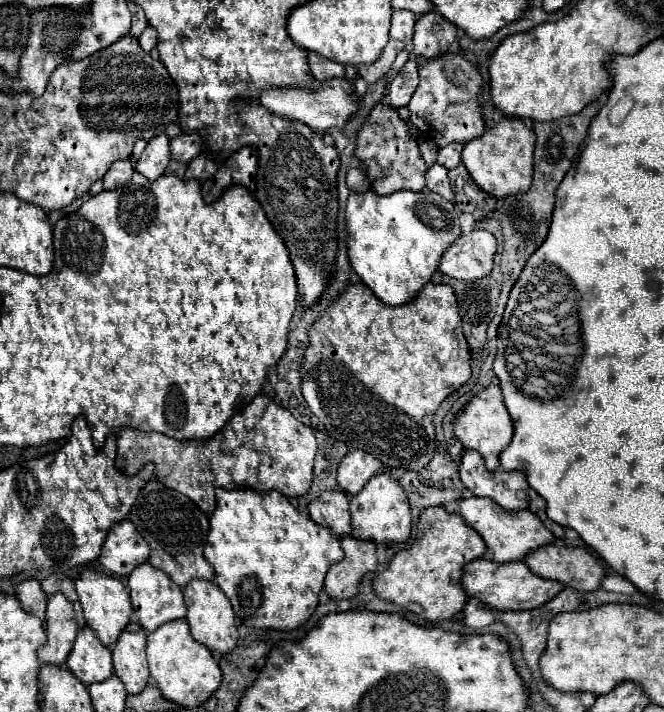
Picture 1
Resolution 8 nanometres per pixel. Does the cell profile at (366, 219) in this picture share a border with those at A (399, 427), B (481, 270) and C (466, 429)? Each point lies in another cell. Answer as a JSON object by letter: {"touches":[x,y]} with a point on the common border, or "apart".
{"A":{"touches":[387,302]},"B":{"touches":[447,249]},"C":"apart"}

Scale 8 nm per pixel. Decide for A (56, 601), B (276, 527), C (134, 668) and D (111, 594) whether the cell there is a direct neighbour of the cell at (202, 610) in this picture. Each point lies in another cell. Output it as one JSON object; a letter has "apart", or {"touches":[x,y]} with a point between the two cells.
{"A":"apart","B":{"touches":[228,600]},"C":"apart","D":"apart"}

